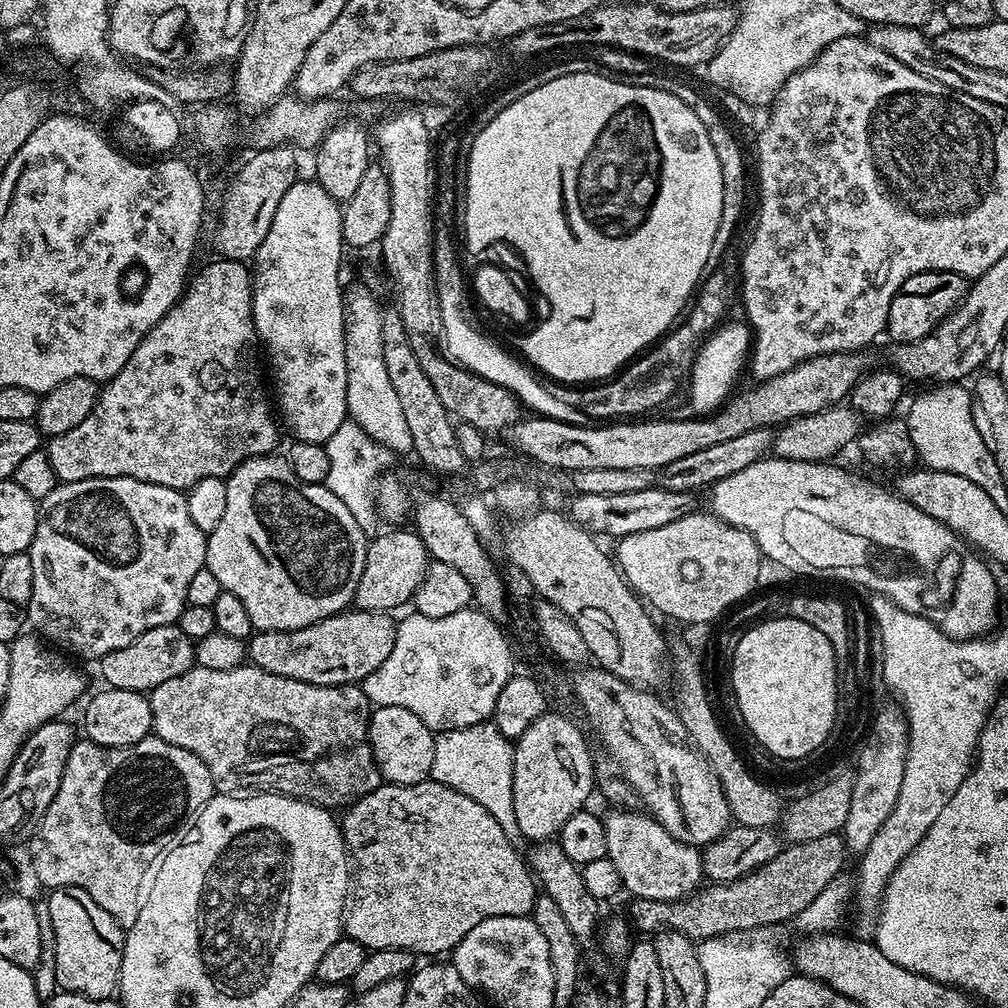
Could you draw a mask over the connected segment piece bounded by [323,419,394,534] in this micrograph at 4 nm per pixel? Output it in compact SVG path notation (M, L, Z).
M351 419L344 420L334 434L330 434L328 443L324 445L326 454L330 454L330 474L326 474L324 487L339 498L350 510L354 522L362 526L365 534L377 531L378 513L376 510L376 486L381 476L389 471L394 453L384 445L380 445L362 427Z

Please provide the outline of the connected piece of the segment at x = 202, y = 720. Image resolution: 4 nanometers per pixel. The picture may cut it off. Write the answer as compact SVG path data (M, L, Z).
M245 662L234 670L206 670L193 666L186 674L178 674L178 678L169 678L162 686L152 689L148 696L152 711L152 732L158 738L170 742L170 746L182 746L182 750L190 750L190 754L198 754L202 762L206 762L206 770L210 770L213 789L220 794L240 794L245 790L258 792L281 792L283 796L295 796L297 800L308 800L329 810L343 809L358 798L370 794L370 790L379 788L382 781L380 772L372 757L372 747L368 741L368 717L370 705L363 687L355 684L342 686L318 686L310 682L302 682L298 678L286 678L282 674L270 674L261 668L253 668Z

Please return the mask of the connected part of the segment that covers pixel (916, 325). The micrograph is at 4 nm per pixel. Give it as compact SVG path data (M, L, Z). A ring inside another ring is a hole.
M923 272L906 278L906 282L902 282L898 294L894 294L890 302L886 336L896 340L892 342L897 345L926 338L926 334L933 332L964 301L969 287L969 281L965 277L953 272Z

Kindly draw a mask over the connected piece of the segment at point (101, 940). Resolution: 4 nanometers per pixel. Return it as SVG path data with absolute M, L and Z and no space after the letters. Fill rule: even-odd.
M66 886L65 888L53 888L47 893L46 903L50 910L50 922L54 922L55 945L54 962L56 963L56 982L63 991L77 992L86 998L94 998L95 1000L109 999L117 991L120 982L120 971L122 970L122 950L124 949L125 929L118 926L118 922L114 922L114 918L110 918L110 914L106 914L106 910L102 910L102 906L98 906L98 902L94 902L94 898L90 898L90 894L86 894L86 890L78 890L74 886Z

